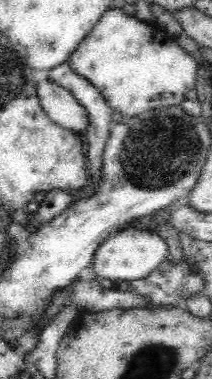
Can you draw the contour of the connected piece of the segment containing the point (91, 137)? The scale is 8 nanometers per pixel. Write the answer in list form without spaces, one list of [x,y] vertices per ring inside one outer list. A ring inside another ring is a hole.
[[[69,61],[51,68],[46,75],[53,79],[58,86],[64,86],[73,94],[78,100],[78,104],[87,112],[88,125],[85,130],[84,140],[86,143],[85,157],[87,161],[88,173],[91,175],[90,184],[98,189],[98,185],[102,183],[101,167],[104,164],[104,149],[105,143],[109,136],[109,131],[112,128],[111,115],[112,108],[108,105],[106,98],[99,92],[99,90],[91,85],[82,75],[74,71]]]

